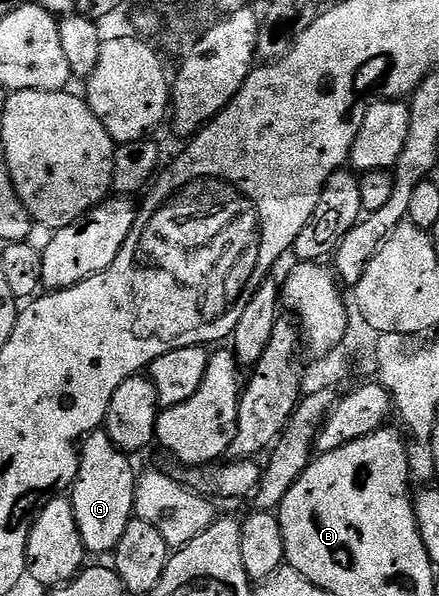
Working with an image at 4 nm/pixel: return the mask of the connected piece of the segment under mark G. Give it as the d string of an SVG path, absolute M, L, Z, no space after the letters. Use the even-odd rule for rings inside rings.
M105 430L89 432L80 444L78 473L69 493L74 507L76 526L87 553L113 553L118 547L124 530L134 516L134 486L136 471L130 465L131 457L116 447Z

